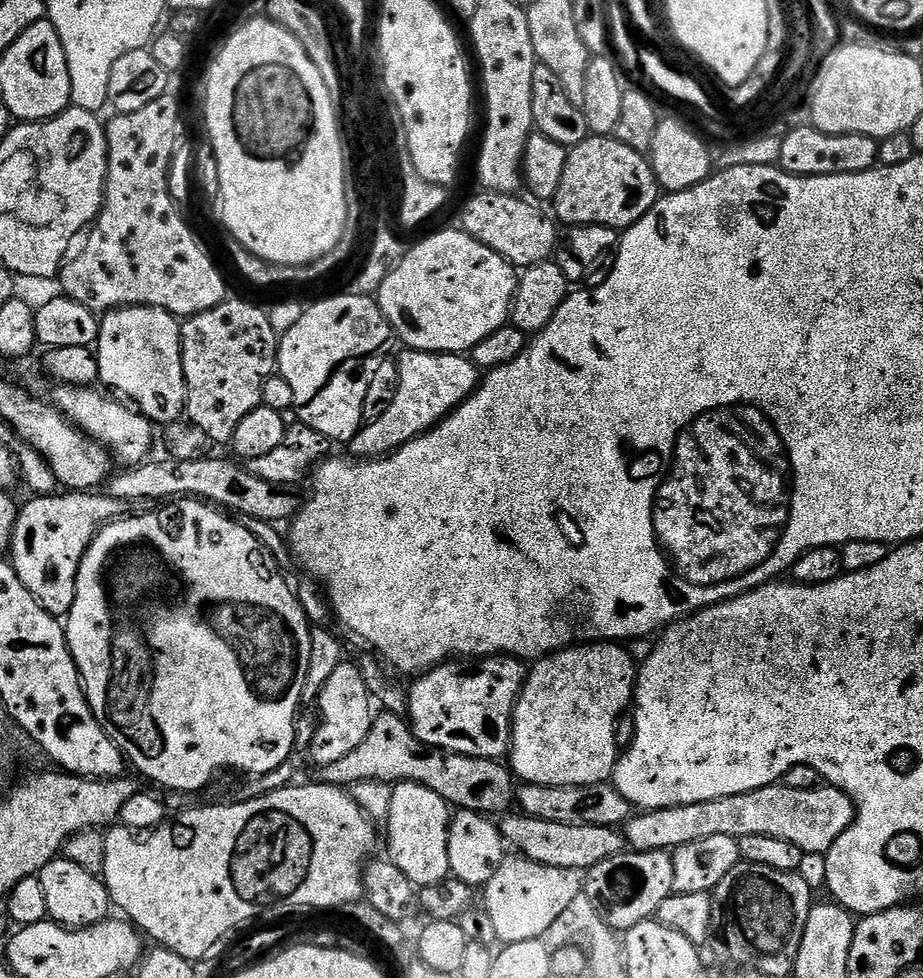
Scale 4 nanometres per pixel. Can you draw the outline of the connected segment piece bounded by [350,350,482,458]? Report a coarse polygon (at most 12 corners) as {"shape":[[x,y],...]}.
{"shape":[[404,350],[394,403],[350,441],[387,456],[482,379],[464,354]]}

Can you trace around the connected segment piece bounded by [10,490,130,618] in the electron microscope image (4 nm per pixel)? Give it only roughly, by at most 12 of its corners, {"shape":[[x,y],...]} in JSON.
{"shape":[[96,490],[37,495],[20,508],[10,563],[57,618],[78,570],[129,501]]}

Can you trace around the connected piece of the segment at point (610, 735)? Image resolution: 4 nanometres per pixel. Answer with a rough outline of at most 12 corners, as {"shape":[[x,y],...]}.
{"shape":[[616,642],[535,661],[512,715],[523,783],[611,781],[638,664]]}

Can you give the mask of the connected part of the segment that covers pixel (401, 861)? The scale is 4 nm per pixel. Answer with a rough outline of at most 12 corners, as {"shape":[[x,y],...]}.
{"shape":[[393,785],[389,859],[418,888],[451,875],[451,805]]}

